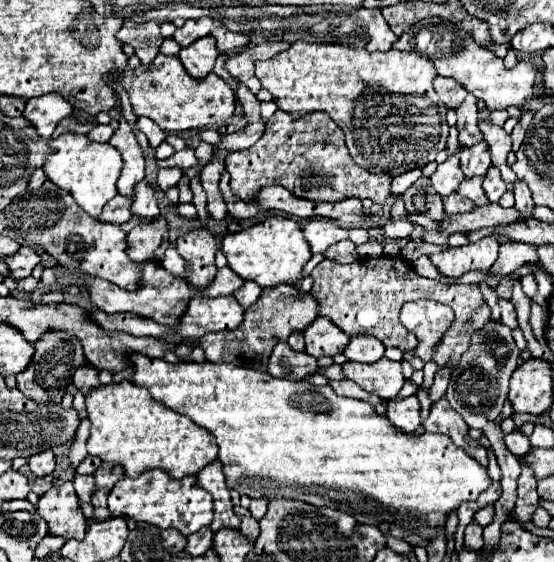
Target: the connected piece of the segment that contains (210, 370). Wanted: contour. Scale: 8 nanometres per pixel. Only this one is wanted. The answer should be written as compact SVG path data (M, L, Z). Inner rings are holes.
M134 354L130 360L136 366L136 378L132 378L132 382L144 386L152 394L154 400L162 402L164 406L172 408L178 414L188 416L192 422L210 430L216 436L216 442L218 442L218 448L220 448L218 458L224 464L226 484L228 484L228 488L234 488L238 494L246 494L250 498L268 498L268 500L272 500L272 498L294 498L294 500L302 500L302 502L308 502L308 504L314 504L314 506L330 506L334 510L354 514L354 518L358 518L362 524L370 524L370 526L380 526L380 524L394 526L394 524L398 524L404 532L418 534L426 542L430 542L434 536L438 536L438 530L446 524L446 518L448 518L450 512L458 510L464 500L476 500L478 494L482 494L492 484L488 468L482 466L476 458L472 458L464 448L456 446L450 436L430 434L430 432L406 434L404 430L394 428L394 424L388 422L386 416L378 414L370 402L338 396L328 384L326 386L312 386L308 382L292 382L292 380L284 380L284 378L274 378L268 372L242 368L242 366L234 366L234 364L214 364L214 362L170 364L166 360L156 360L156 358L150 360L142 354Z

